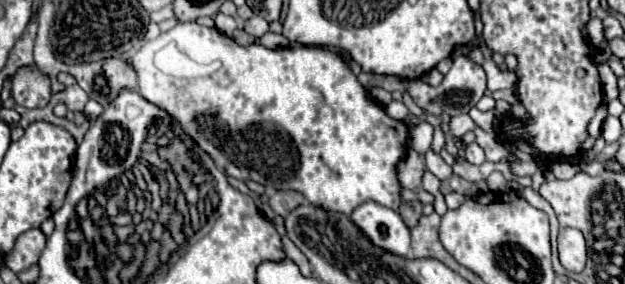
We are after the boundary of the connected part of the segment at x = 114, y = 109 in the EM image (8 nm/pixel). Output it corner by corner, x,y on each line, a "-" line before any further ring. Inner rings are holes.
124,91
92,123
90,131
86,133
80,144
86,143
88,149
92,151
90,153
92,157
88,161
88,173
86,173
86,193
88,193
86,197
90,196
90,189
96,189
100,183
108,183
110,177
118,177
118,175
122,175
124,171
128,171
128,169
132,169
136,165
136,161
140,159
140,147
142,147
142,143
146,141
146,135
148,135
148,127
156,119
162,120
167,129
170,129
181,140
185,140
185,145
188,145
190,149
194,148
194,141
186,133
184,136
181,127
172,121
167,113
164,113
162,109
156,109
156,105
144,101
138,93

